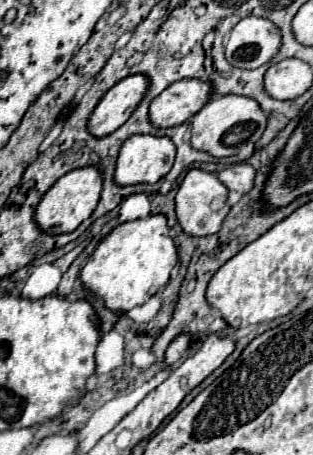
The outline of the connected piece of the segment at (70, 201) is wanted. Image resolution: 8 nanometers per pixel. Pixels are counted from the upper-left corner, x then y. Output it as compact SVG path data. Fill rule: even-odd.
M85 166L85 168L77 168L77 170L67 172L41 198L37 212L35 212L35 220L37 220L39 228L49 234L73 232L83 220L87 220L93 214L93 210L101 198L101 190L103 190L101 186L103 186L103 174L99 170L95 170L95 166Z

